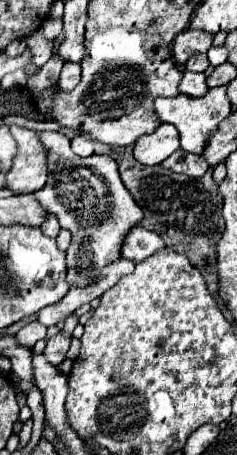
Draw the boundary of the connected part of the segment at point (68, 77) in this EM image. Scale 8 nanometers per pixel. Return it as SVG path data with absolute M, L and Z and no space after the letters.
M65 63L63 71L61 71L61 77L59 77L59 87L69 91L69 89L75 89L75 85L81 81L81 65L79 63Z

